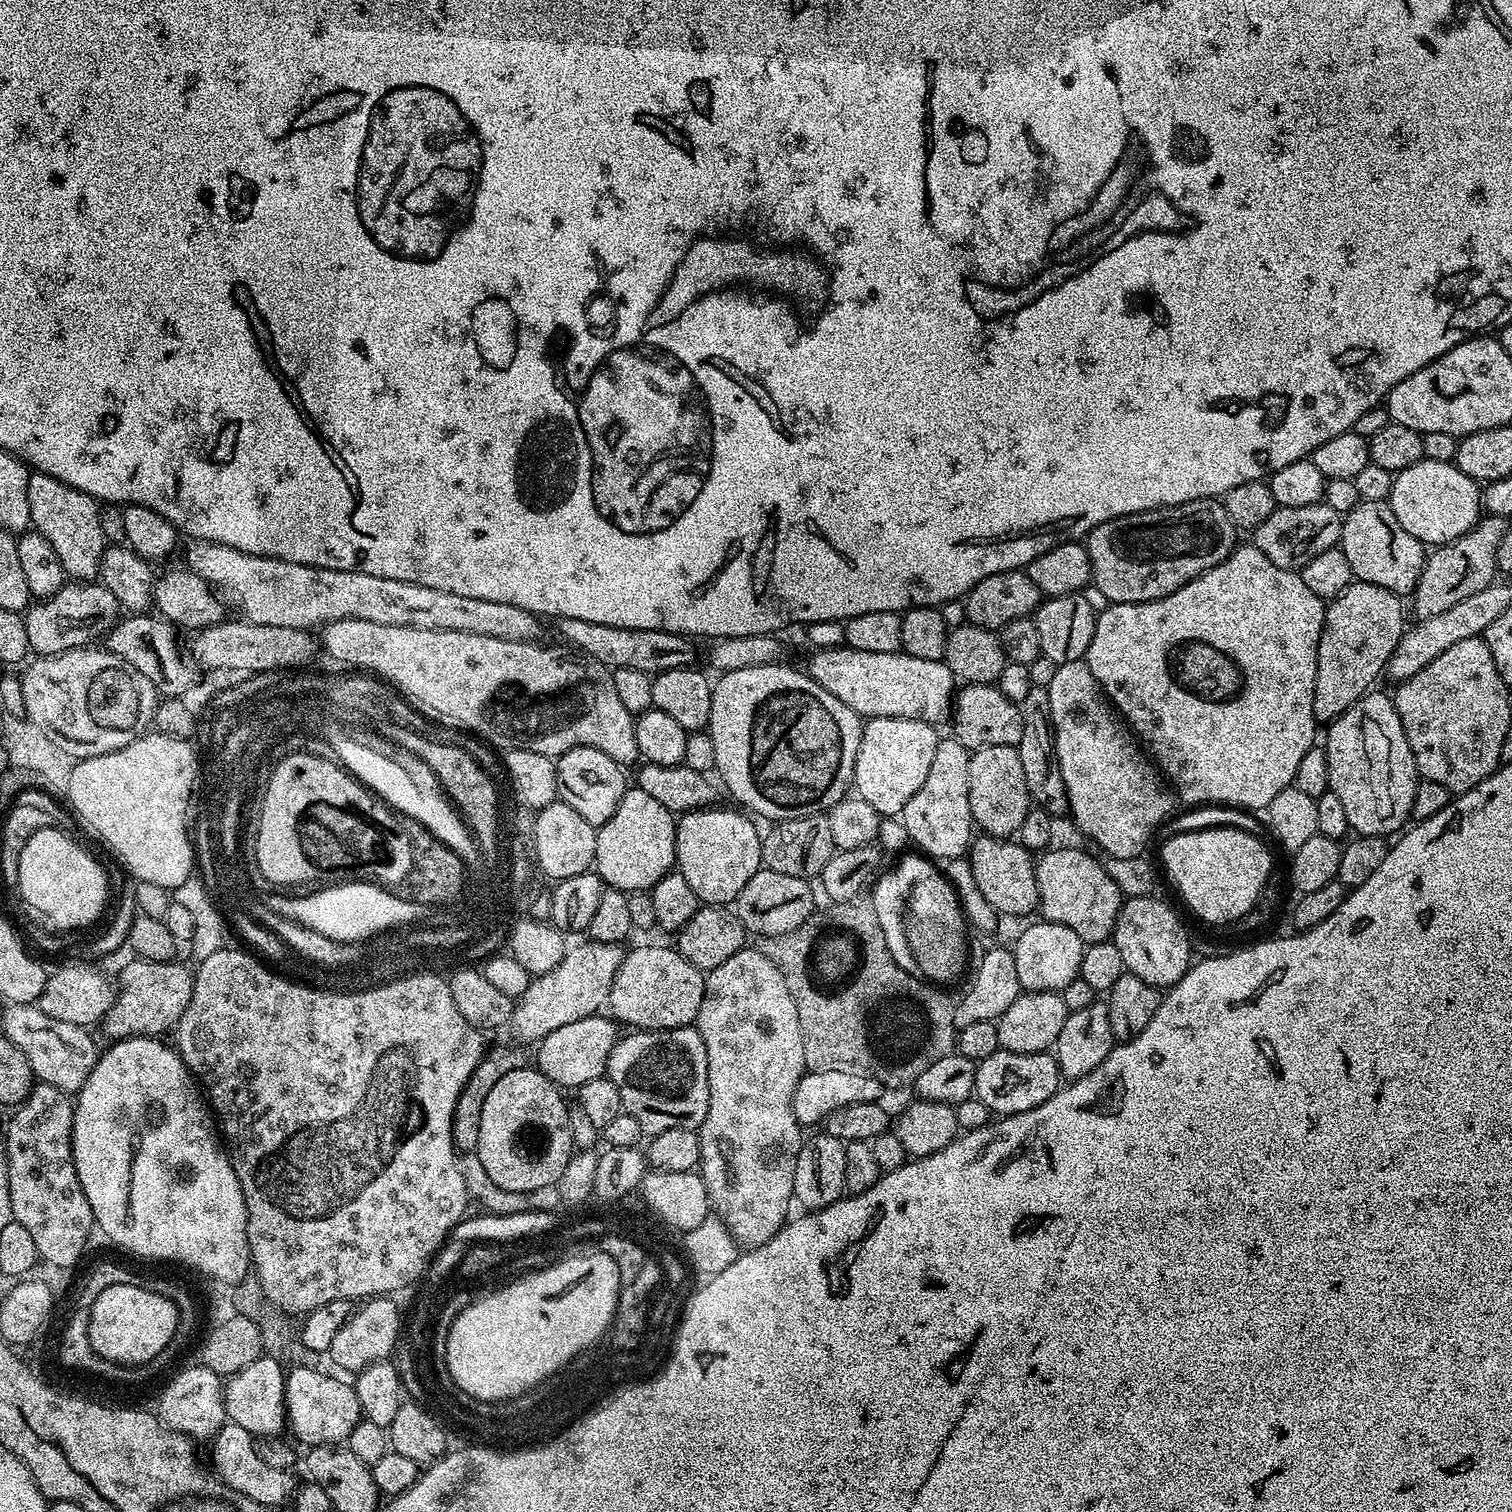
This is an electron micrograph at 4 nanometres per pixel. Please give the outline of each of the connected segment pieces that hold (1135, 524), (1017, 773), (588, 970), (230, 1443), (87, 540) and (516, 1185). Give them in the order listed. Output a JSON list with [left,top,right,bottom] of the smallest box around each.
[[1086,499,1238,604],[968,747,1030,837],[510,940,625,1042],[210,1422,298,1506],[26,471,106,582],[474,1067,574,1192]]

